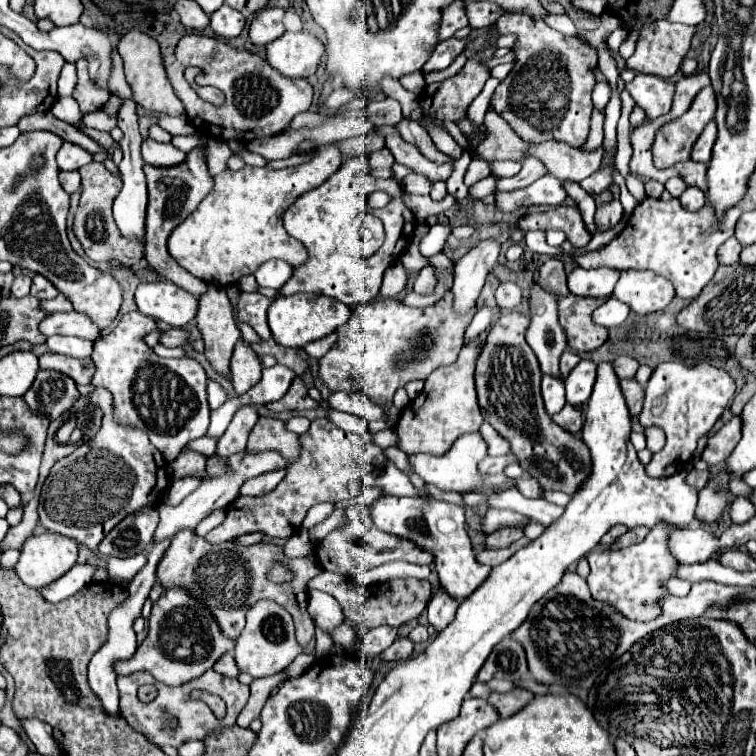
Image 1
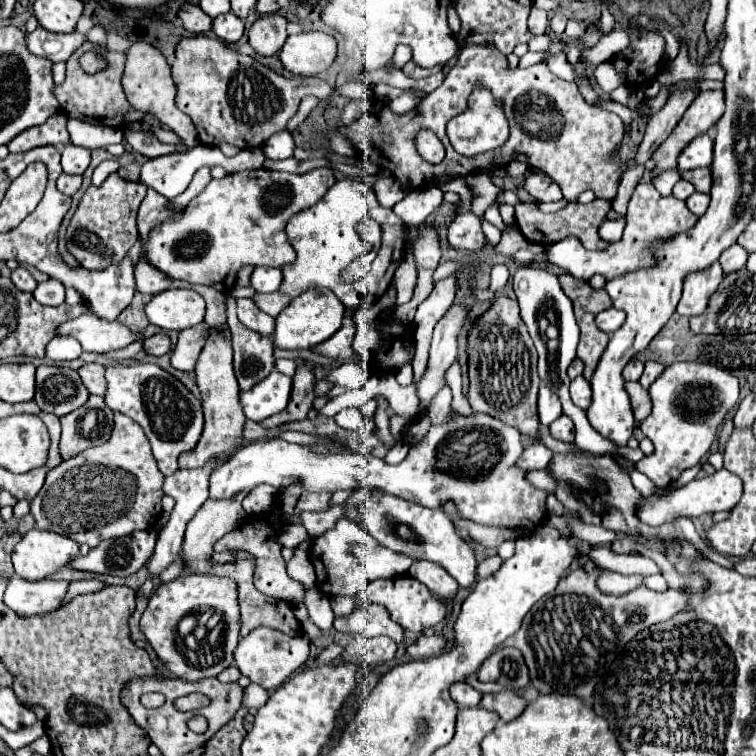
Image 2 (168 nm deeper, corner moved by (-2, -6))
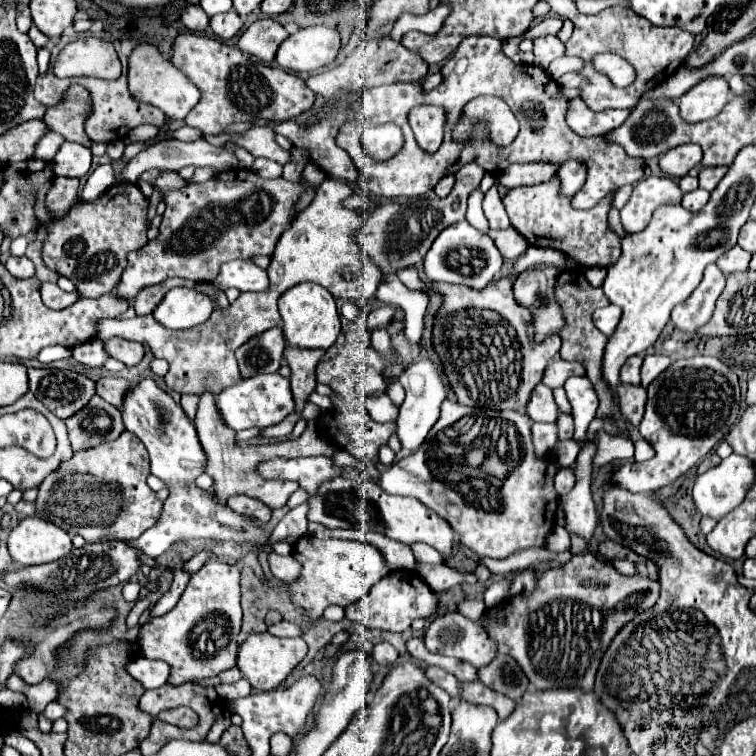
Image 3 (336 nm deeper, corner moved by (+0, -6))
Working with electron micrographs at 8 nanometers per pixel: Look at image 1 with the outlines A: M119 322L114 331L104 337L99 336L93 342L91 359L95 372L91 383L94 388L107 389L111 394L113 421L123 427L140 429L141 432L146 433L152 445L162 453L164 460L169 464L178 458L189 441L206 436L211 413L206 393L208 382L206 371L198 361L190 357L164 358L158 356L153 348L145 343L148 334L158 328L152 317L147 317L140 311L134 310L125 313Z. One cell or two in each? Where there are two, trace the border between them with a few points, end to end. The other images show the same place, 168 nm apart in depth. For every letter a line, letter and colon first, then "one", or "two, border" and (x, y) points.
A: one

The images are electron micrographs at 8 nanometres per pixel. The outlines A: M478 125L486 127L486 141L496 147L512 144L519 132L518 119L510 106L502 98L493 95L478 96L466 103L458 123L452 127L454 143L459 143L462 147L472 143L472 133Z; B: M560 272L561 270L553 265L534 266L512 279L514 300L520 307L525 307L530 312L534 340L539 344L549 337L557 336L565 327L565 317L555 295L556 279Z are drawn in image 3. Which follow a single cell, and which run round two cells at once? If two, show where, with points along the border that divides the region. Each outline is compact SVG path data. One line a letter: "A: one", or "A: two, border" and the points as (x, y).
A: one
B: one

